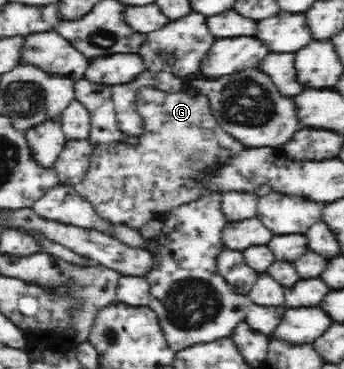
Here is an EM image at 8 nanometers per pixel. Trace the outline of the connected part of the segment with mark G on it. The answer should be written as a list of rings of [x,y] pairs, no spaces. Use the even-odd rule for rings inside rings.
[[[142,87],[137,92],[137,111],[142,117],[143,133],[139,136],[139,145],[101,144],[94,148],[90,166],[84,179],[74,187],[85,200],[91,203],[96,215],[107,226],[142,229],[145,223],[160,219],[165,211],[187,205],[201,199],[212,191],[214,179],[231,165],[247,145],[235,139],[225,131],[211,111],[210,99],[202,92],[166,92],[157,88]]]

